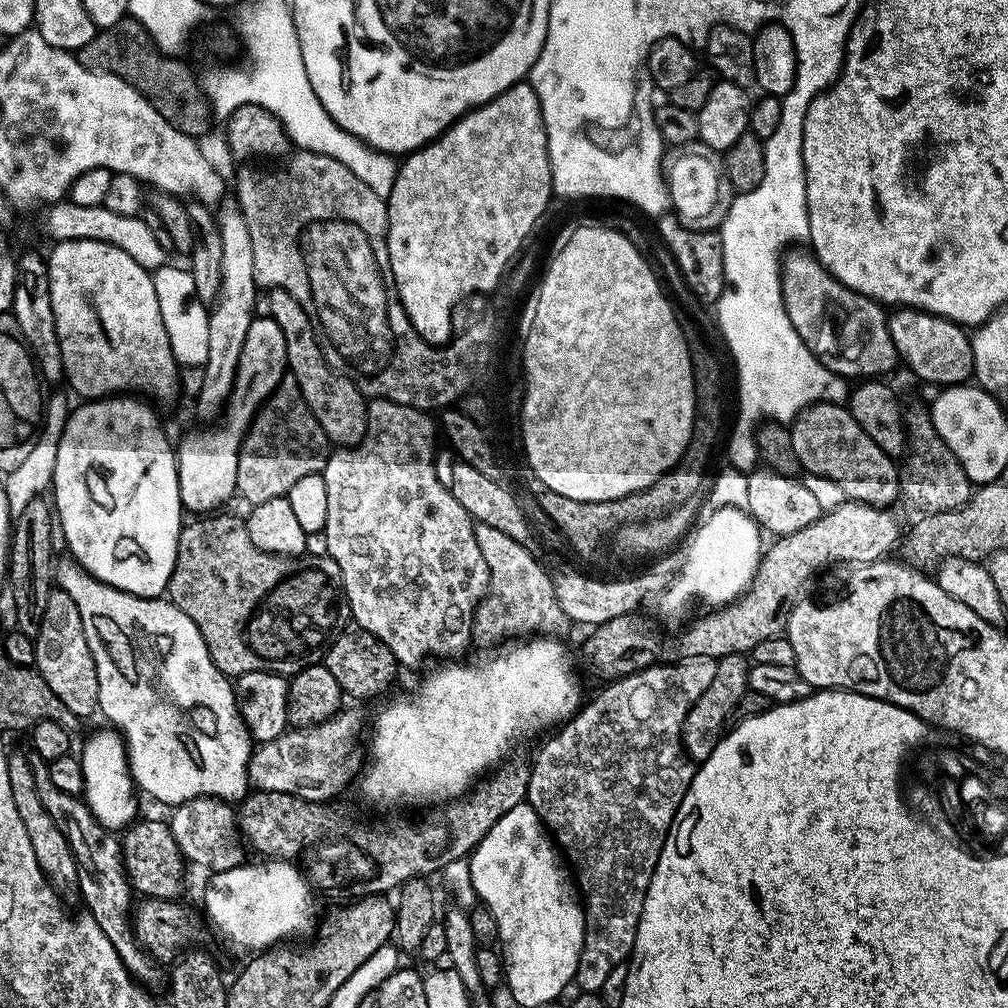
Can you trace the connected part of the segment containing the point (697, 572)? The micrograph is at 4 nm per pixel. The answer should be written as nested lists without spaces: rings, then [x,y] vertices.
[[[720,506],[715,509],[717,512],[695,531],[687,537],[686,545],[688,549],[684,552],[684,565],[680,568],[680,573],[676,576],[676,581],[672,584],[672,589],[665,591],[662,598],[664,604],[672,612],[680,612],[688,603],[692,596],[700,596],[700,600],[709,609],[722,608],[726,604],[732,604],[741,594],[751,586],[754,574],[758,570],[762,559],[762,529],[747,511],[740,506]]]

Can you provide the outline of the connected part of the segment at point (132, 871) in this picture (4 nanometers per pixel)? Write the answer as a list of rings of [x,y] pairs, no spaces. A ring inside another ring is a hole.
[[[140,818],[129,824],[122,832],[120,854],[124,861],[124,873],[128,875],[133,893],[154,900],[176,900],[179,897],[179,892],[184,888],[186,861],[182,850],[178,850],[178,842],[174,842],[174,834],[167,819]]]

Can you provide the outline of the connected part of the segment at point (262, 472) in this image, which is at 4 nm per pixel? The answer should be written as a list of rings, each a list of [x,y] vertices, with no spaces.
[[[290,374],[255,409],[236,453],[236,491],[249,505],[287,496],[306,474],[323,473],[330,455],[328,435],[300,397],[300,387]]]

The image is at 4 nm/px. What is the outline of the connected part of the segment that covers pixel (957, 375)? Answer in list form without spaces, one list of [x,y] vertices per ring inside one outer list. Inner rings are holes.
[[[900,308],[888,316],[890,338],[898,350],[901,361],[920,380],[936,386],[963,384],[973,379],[974,354],[969,333],[945,316],[934,316],[919,308]]]

